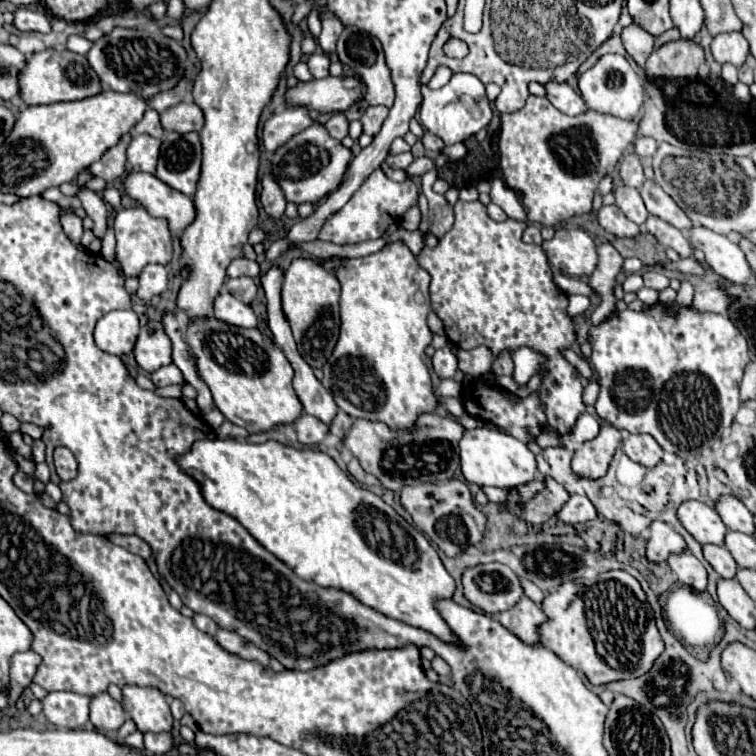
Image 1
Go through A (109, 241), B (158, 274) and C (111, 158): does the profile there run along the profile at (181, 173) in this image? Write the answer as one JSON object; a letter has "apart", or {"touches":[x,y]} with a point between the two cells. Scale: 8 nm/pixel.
{"A":"apart","B":"apart","C":"apart"}

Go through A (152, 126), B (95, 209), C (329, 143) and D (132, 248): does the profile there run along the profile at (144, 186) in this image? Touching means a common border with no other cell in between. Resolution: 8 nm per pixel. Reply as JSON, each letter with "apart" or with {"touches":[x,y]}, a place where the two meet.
{"A":"apart","B":"apart","C":"apart","D":{"touches":[155,216]}}

